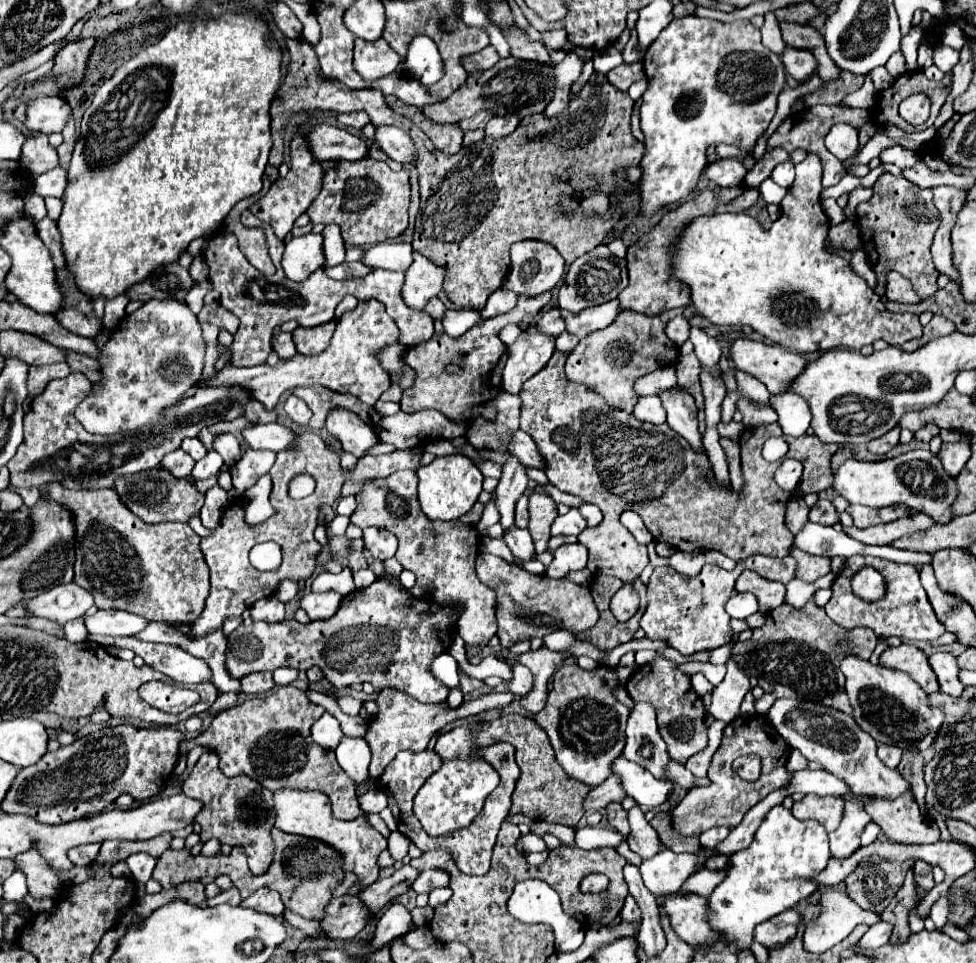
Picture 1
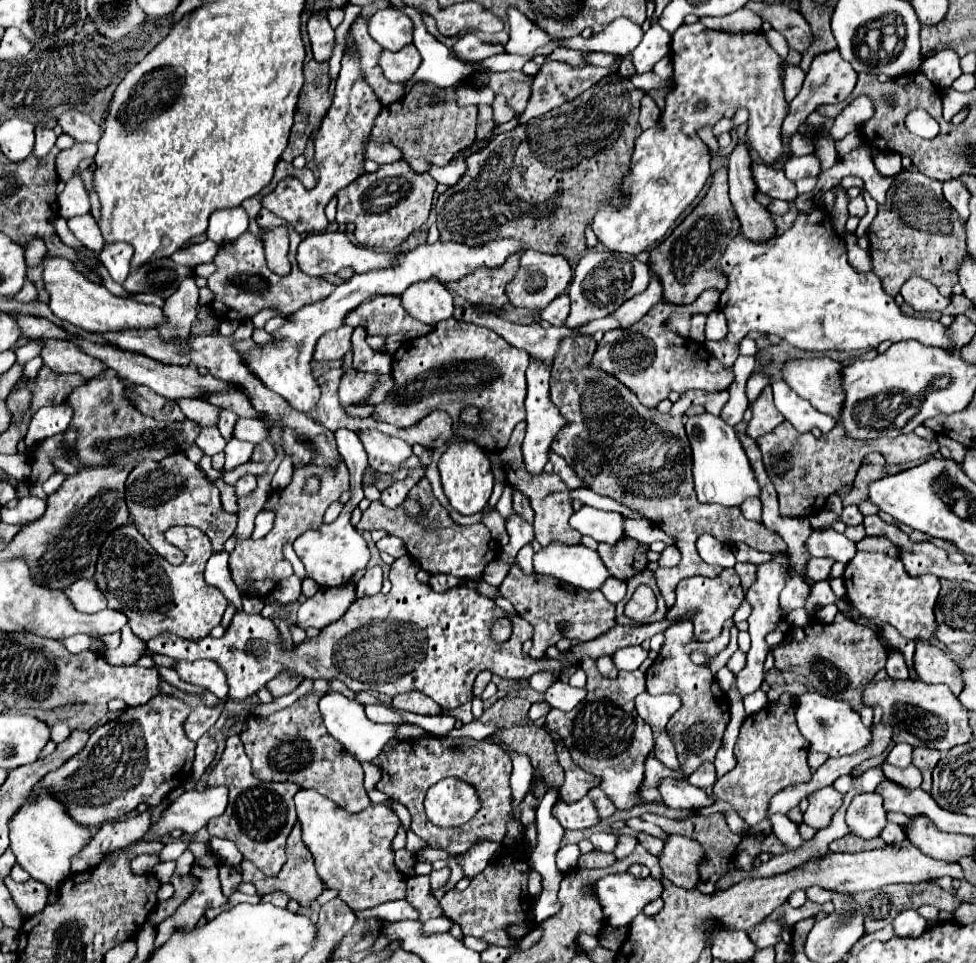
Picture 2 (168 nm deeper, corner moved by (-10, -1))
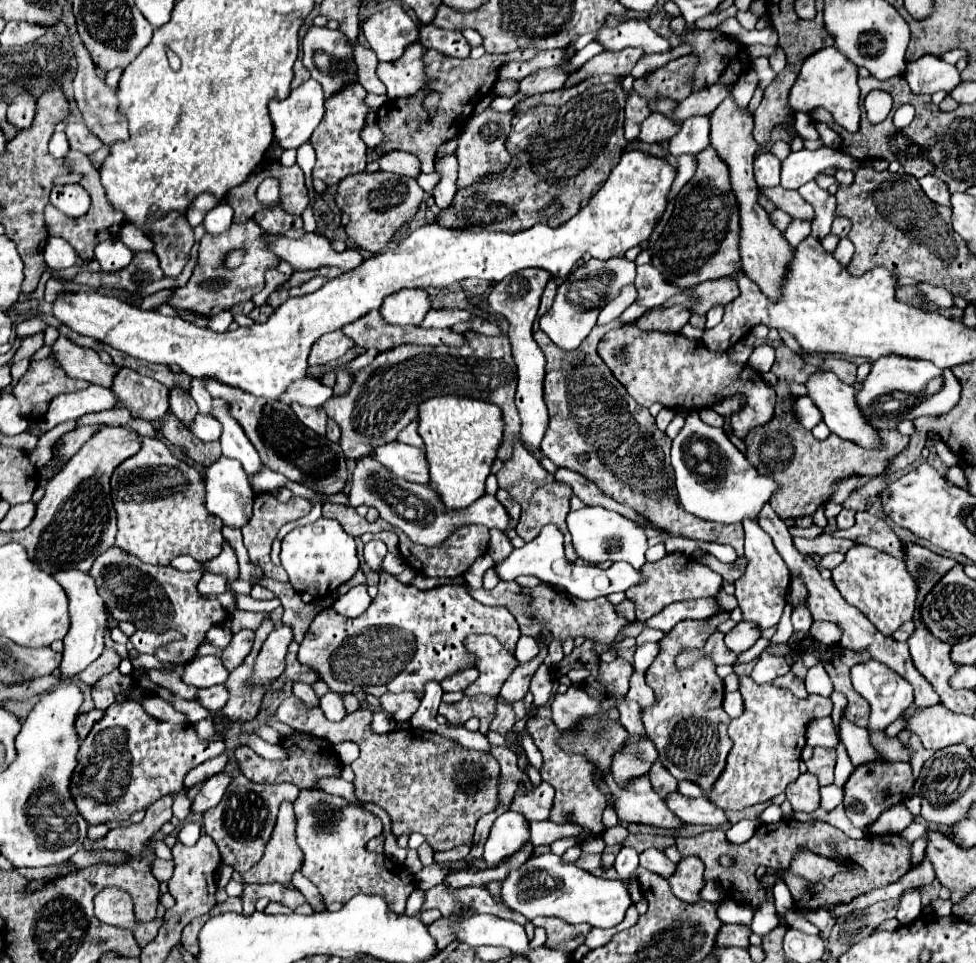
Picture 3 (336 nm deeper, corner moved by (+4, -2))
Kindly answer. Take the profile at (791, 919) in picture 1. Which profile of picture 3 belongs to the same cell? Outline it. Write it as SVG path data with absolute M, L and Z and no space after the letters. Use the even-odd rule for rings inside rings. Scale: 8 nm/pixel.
M723 925L717 933L715 947L749 947L751 929L743 925Z

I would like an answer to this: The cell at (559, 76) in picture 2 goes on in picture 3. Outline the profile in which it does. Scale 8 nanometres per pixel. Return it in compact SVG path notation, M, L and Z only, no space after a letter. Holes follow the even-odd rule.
M627 47L627 49L615 51L615 53L613 51L605 51L605 53L601 53L601 55L593 57L593 59L589 59L575 73L571 73L565 87L579 85L585 79L599 77L599 75L605 75L605 73L609 73L613 77L617 77L617 75L629 75L641 55L643 55L643 51L639 47L637 49L635 47Z

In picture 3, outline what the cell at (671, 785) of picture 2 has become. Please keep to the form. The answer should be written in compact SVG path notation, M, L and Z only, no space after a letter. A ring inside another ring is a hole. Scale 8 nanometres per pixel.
M673 793L673 795L667 795L665 801L669 803L669 809L685 823L709 825L709 827L715 827L715 829L727 827L725 811L719 809L717 805L713 805L705 797L689 799L689 797L683 797L681 793Z

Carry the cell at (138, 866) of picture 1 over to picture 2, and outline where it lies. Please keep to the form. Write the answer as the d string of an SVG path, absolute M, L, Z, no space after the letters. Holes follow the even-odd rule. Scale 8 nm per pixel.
M173 840L169 844L165 844L165 850L159 854L159 860L161 862L167 862L167 860L177 860L187 848L187 842L185 840Z

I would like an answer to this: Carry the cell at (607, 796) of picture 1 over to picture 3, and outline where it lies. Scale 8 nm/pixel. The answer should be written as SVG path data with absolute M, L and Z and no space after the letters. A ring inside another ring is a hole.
M659 761L653 765L653 771L649 773L649 779L653 783L653 789L659 795L669 795L669 793L677 791L677 779L673 779L673 775Z

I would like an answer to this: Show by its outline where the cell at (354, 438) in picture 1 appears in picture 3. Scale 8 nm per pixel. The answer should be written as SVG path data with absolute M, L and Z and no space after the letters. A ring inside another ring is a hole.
M393 441L377 447L373 457L397 477L405 477L413 483L429 483L429 463L425 459L425 451L419 447Z

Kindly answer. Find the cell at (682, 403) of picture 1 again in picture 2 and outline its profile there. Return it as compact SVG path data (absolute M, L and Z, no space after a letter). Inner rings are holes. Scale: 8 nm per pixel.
M689 416L685 424L691 450L693 450L693 478L699 502L717 502L723 506L739 506L749 496L759 496L759 484L755 482L749 460L737 440L737 434L719 416Z

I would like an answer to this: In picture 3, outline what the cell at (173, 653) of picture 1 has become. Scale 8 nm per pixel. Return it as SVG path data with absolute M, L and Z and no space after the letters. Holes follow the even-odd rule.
M197 657L193 663L189 663L183 671L183 681L187 685L195 687L213 687L225 683L229 677L229 671L221 663L219 657Z

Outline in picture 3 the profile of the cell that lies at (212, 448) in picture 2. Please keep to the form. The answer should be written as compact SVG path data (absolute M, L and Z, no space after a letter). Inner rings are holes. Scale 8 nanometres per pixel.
M173 387L173 391L169 391L169 409L171 413L183 423L183 425L189 425L193 421L193 417L199 413L197 409L197 403L193 401L193 397L181 389L181 387Z

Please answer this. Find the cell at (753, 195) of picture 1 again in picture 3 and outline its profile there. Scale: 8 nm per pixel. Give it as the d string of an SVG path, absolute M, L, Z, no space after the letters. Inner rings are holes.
M781 209L769 213L769 217L771 217L771 223L773 223L779 231L785 231L785 229L789 227L789 223L793 221L793 217L789 217L789 215L787 215L785 211L781 211Z

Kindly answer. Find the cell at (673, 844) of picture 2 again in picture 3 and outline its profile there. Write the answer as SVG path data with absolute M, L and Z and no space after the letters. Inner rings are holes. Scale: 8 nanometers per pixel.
M685 857L677 865L677 875L673 875L673 879L669 879L669 885L677 899L681 899L685 903L697 903L699 893L705 887L701 859Z

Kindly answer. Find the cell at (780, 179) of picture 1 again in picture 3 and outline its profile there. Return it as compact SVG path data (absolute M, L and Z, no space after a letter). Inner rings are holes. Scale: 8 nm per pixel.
M821 147L817 151L801 149L797 153L791 153L783 161L781 187L799 189L807 181L815 179L825 167L839 167L839 169L857 171L859 161L849 157L849 155L841 155L841 151L829 149L829 147Z

